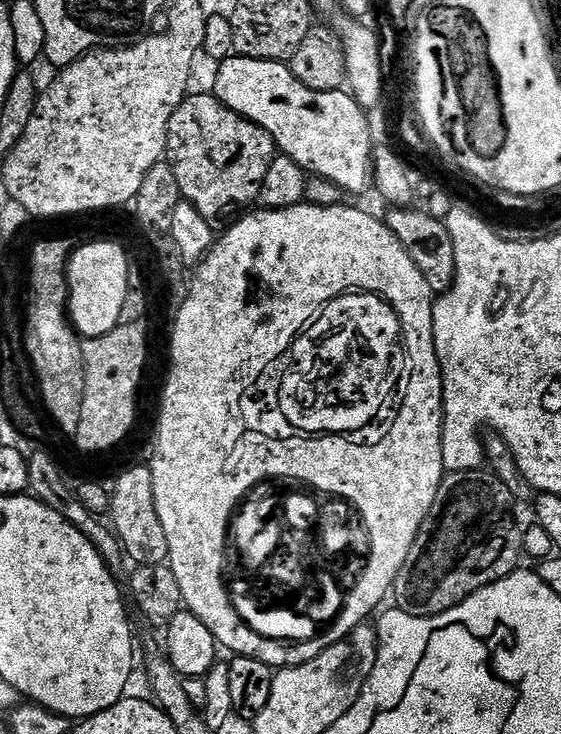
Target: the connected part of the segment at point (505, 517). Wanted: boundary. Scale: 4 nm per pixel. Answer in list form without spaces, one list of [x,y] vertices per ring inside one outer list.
[[[492,470],[484,471],[448,472],[438,486],[434,506],[430,506],[430,514],[426,514],[418,530],[418,538],[414,538],[414,546],[410,546],[410,554],[406,554],[406,562],[402,562],[402,570],[398,570],[394,585],[395,607],[401,608],[406,614],[442,614],[470,598],[470,594],[506,578],[521,567],[524,537],[521,525],[516,525],[516,516],[512,513],[514,501],[496,474]]]

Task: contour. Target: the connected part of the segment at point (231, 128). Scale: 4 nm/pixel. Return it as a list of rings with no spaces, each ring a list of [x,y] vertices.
[[[189,94],[184,97],[168,123],[166,146],[166,162],[174,170],[174,178],[178,178],[181,197],[192,203],[194,210],[198,210],[202,218],[213,222],[219,221],[219,216],[224,216],[235,208],[247,209],[247,204],[251,200],[253,203],[259,197],[262,178],[266,178],[266,170],[270,170],[270,162],[278,154],[271,134],[262,130],[262,126],[250,122],[245,116],[230,110],[215,94]]]

